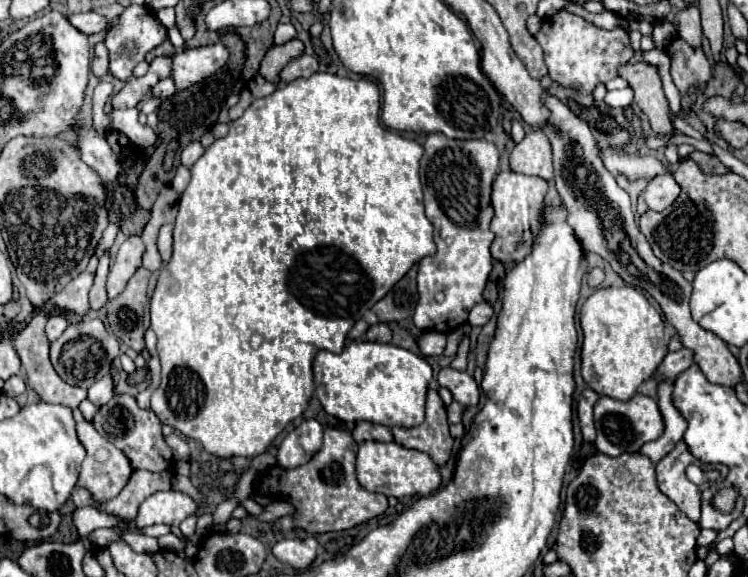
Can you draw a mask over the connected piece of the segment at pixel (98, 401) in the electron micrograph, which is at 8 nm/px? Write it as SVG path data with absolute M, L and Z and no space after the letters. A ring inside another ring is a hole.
M110 374L88 388L88 400L94 402L96 406L102 406L102 404L110 402L112 396L114 396L114 380L112 380Z

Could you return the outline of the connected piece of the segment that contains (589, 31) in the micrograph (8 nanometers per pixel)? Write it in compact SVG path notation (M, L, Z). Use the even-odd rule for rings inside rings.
M568 10L556 12L550 18L550 28L542 30L536 36L536 40L546 54L548 74L560 86L574 86L584 94L592 92L598 84L616 78L620 66L624 66L634 54L628 40L628 32L624 32L622 28L612 28L612 30L598 28L592 22ZM542 30L546 30L546 34L542 34Z

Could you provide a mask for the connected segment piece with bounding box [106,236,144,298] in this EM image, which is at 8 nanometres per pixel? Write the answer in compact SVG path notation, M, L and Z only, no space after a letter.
M130 236L122 246L120 246L120 250L118 250L118 254L116 254L116 258L114 258L114 264L112 264L112 268L110 268L110 274L108 274L108 284L106 284L106 288L108 288L108 298L112 298L110 296L110 286L120 286L120 284L124 284L124 278L128 278L128 272L136 272L138 268L136 268L136 262L140 262L142 264L142 254L144 254L144 250L140 250L138 252L138 244L140 244L142 240L140 240L140 236Z

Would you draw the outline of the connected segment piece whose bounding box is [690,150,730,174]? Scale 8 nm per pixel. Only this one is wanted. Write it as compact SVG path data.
M694 150L692 160L696 160L702 168L704 174L728 174L730 170L718 160L718 156L712 156L712 154L706 154L706 152L700 152L700 150Z

